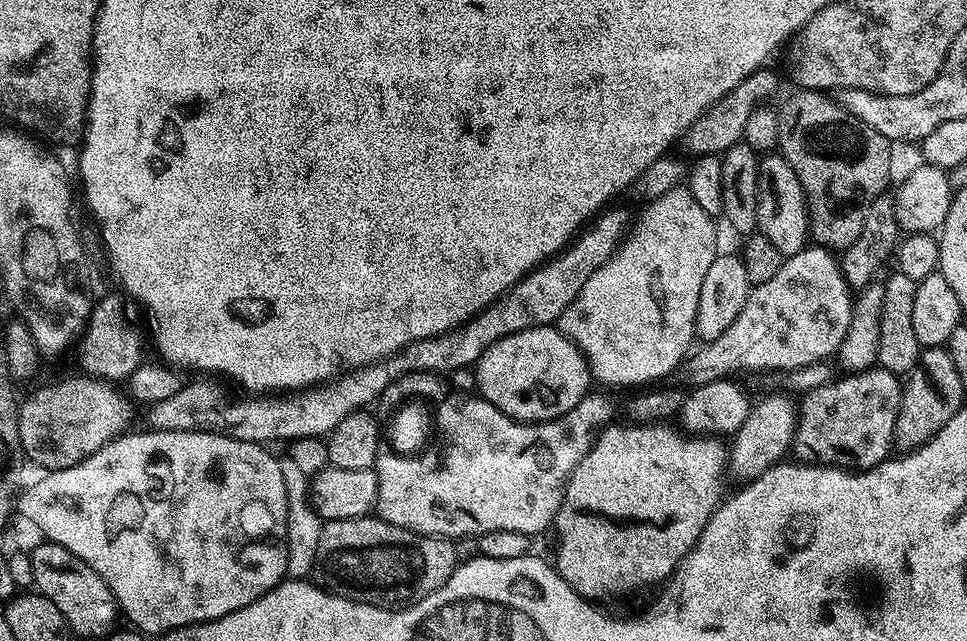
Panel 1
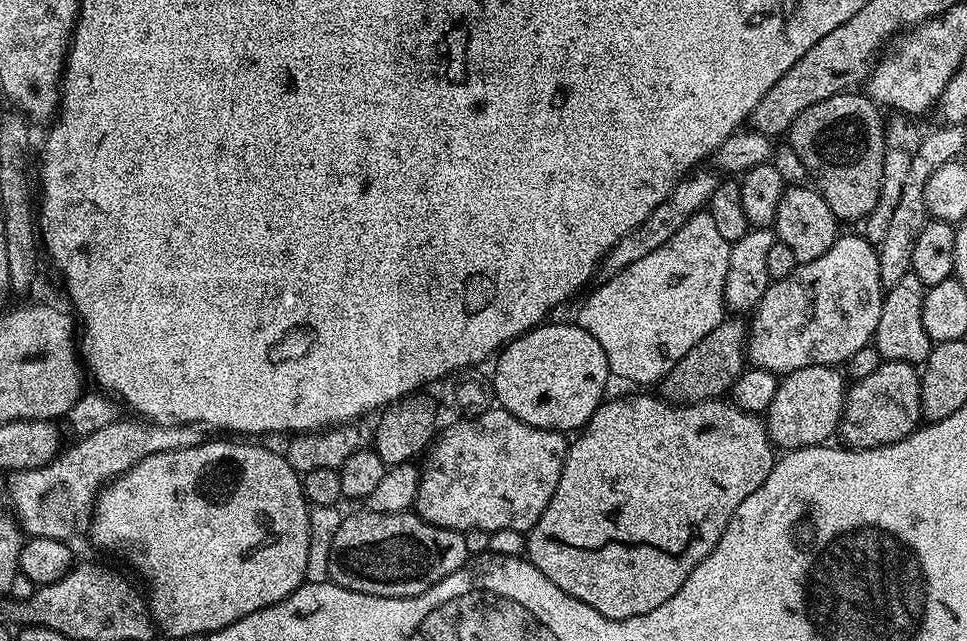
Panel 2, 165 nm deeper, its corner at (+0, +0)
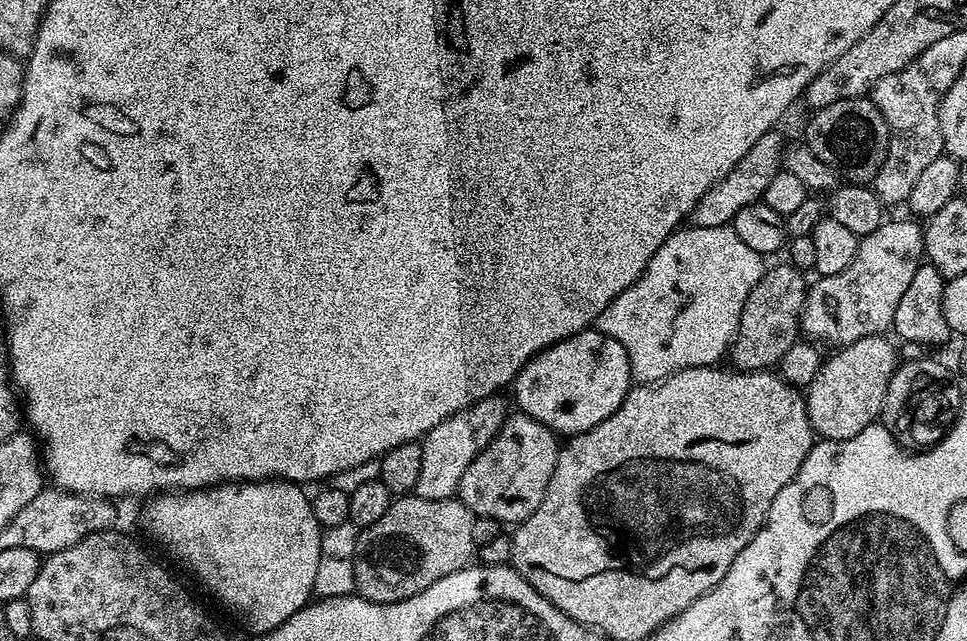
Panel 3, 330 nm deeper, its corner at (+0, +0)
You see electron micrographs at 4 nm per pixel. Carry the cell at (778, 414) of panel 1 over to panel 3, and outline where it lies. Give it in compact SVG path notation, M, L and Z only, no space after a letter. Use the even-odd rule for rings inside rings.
M887 335L862 338L853 344L843 345L832 357L825 359L820 366L820 372L806 389L808 402L808 417L812 423L812 431L817 437L825 440L845 440L854 438L854 434L862 434L866 426L880 420L880 411L886 398L886 386L890 386L890 378L898 367L898 348L888 341Z

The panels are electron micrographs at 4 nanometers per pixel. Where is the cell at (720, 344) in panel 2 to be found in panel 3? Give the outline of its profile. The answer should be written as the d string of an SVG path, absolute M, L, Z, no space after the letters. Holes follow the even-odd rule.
M783 262L765 267L762 278L750 290L746 306L742 306L740 330L730 349L733 369L741 372L763 372L779 365L782 354L794 346L801 335L800 314L804 310L804 300L808 296L809 281L804 281L805 273L791 262Z

